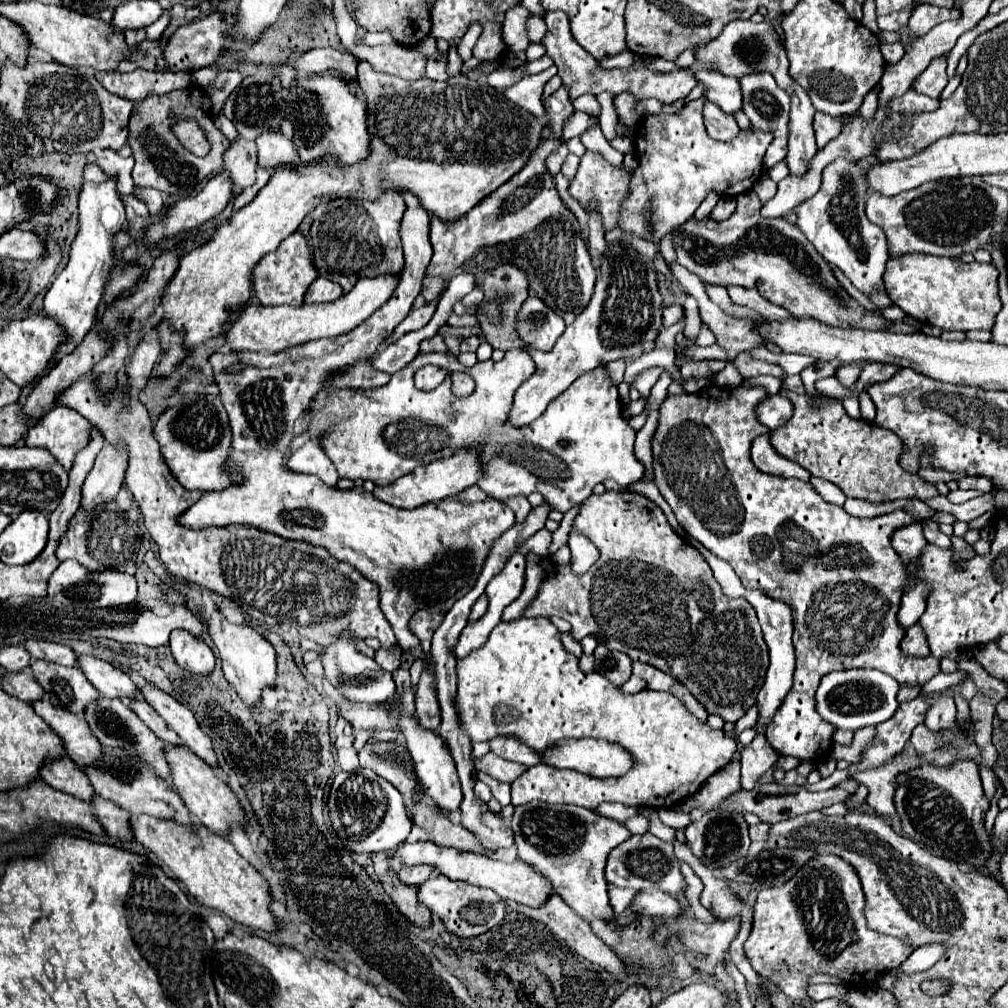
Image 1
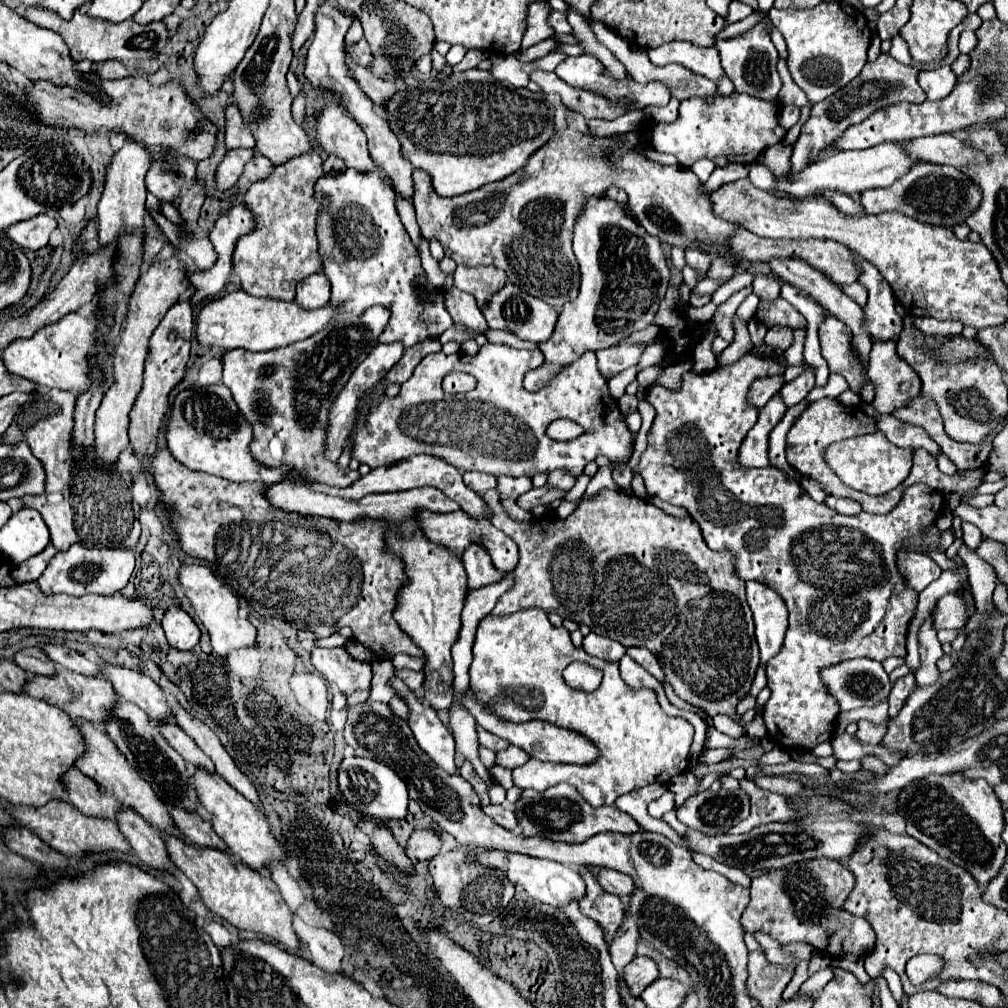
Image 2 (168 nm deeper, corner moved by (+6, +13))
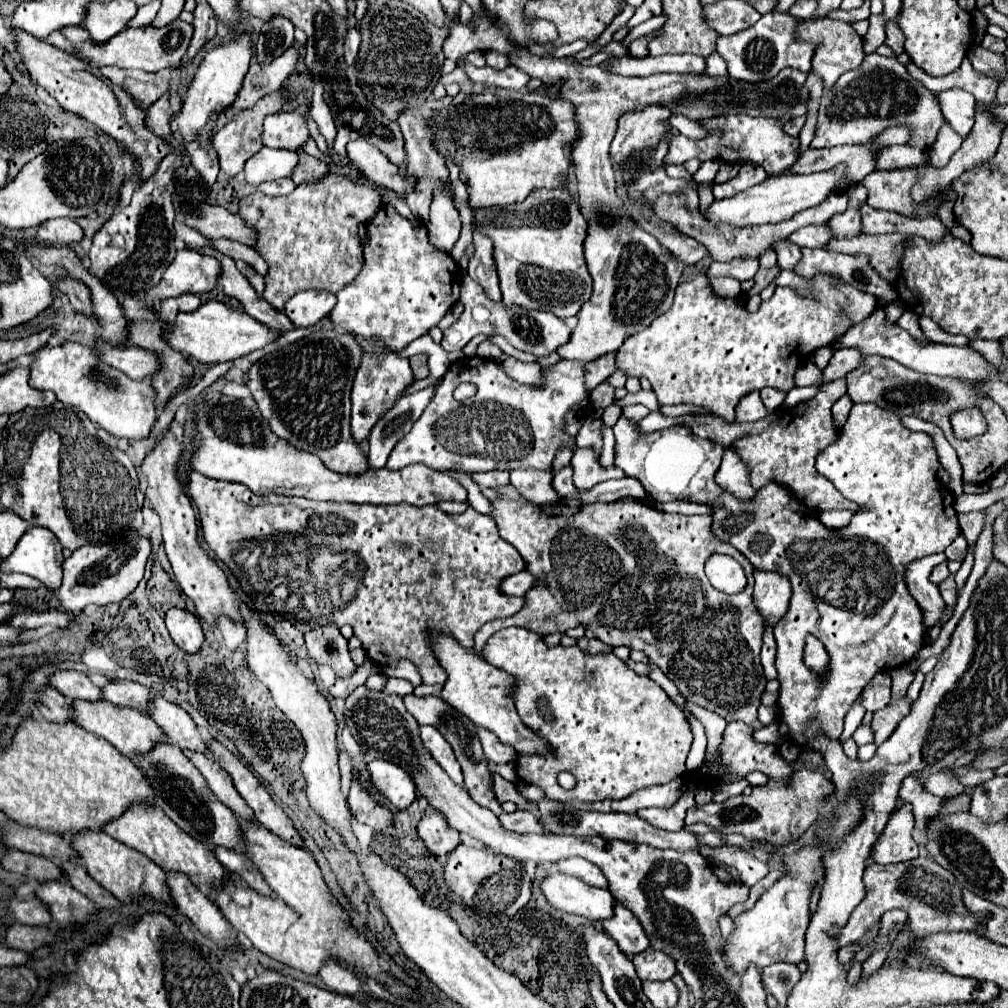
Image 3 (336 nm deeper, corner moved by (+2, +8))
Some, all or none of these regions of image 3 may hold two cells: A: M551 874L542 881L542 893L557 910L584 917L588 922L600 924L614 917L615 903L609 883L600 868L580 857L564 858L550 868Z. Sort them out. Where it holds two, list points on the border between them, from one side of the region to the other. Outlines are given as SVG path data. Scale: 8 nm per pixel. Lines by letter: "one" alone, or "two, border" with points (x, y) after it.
A: two, border (552, 867), (561, 873), (578, 877), (590, 885), (608, 889)

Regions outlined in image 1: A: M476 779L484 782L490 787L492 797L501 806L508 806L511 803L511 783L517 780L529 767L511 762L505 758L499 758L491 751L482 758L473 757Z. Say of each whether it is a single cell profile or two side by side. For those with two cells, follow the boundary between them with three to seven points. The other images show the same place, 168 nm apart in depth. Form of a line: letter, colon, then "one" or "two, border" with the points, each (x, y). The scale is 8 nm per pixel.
A: two, border (477, 771), (487, 773), (499, 781), (510, 783)

